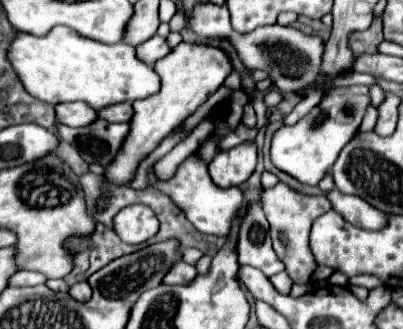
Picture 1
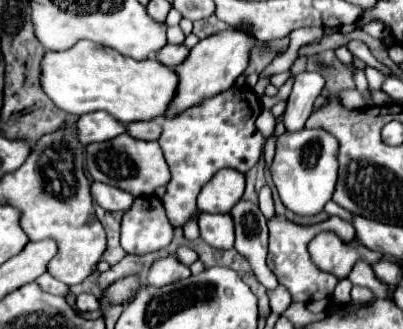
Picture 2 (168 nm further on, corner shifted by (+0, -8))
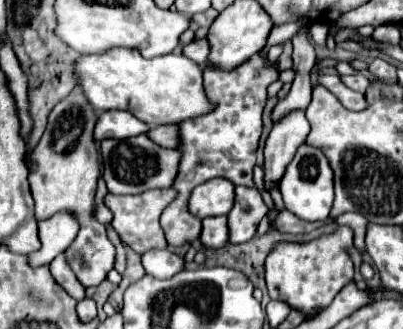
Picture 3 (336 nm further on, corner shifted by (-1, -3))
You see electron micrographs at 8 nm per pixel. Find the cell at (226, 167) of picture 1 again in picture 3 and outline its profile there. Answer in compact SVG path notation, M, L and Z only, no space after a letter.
M212 179L198 185L188 199L188 207L194 217L218 217L228 215L234 203L234 185L226 179Z

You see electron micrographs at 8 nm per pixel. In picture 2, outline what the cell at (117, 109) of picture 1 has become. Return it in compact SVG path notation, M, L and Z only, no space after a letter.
M139 120L133 124L127 124L127 132L133 138L141 140L157 140L161 134L161 124L157 120Z

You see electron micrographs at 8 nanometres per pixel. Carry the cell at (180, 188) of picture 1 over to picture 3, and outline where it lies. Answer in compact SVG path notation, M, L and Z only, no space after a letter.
M208 217L202 221L200 243L206 249L220 249L228 243L228 225L226 217Z

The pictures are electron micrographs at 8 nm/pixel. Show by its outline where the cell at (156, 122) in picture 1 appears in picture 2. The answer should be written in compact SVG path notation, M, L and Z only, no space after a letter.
M227 30L199 40L199 44L191 48L189 56L179 66L173 68L179 78L179 84L163 116L177 116L177 112L185 112L185 108L193 108L193 104L207 100L207 96L215 96L217 92L231 88L233 82L247 68L251 46L253 42L245 30Z

